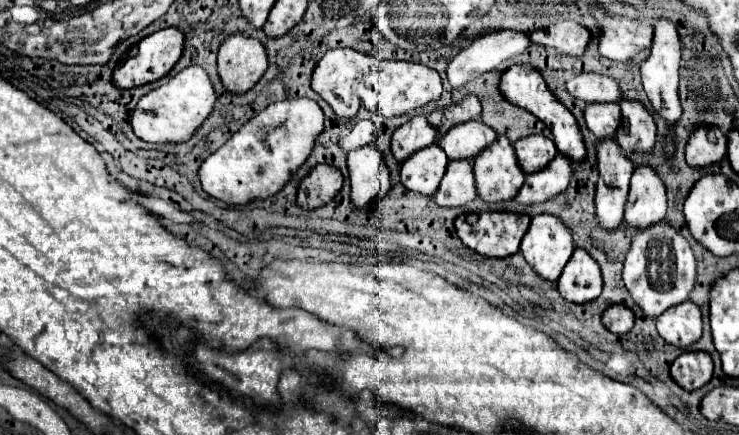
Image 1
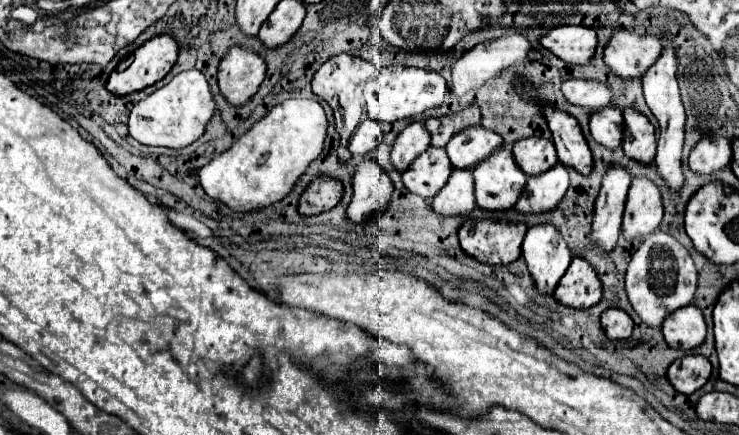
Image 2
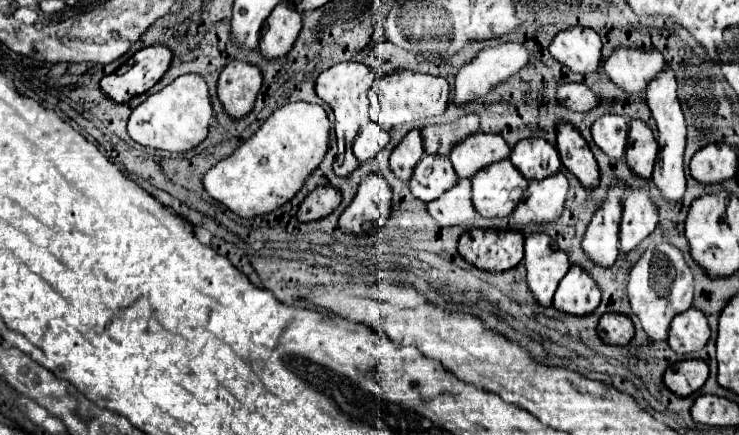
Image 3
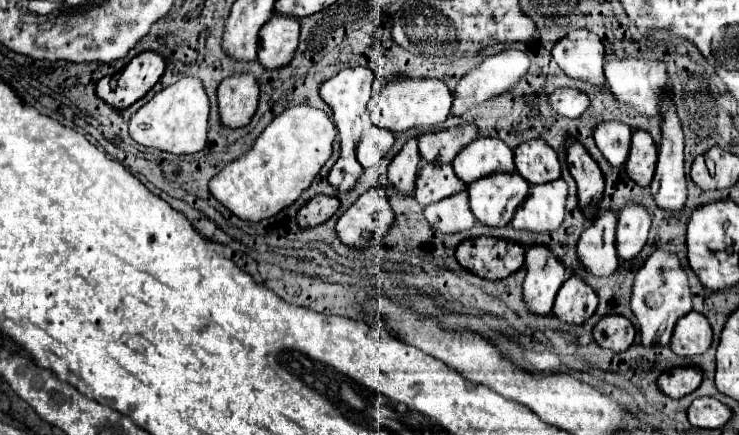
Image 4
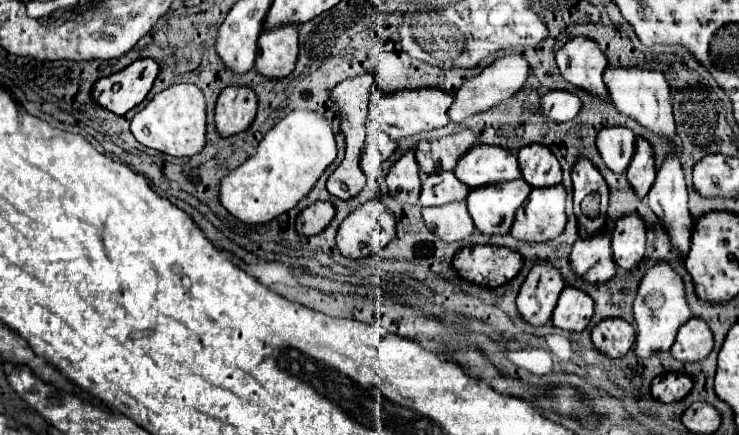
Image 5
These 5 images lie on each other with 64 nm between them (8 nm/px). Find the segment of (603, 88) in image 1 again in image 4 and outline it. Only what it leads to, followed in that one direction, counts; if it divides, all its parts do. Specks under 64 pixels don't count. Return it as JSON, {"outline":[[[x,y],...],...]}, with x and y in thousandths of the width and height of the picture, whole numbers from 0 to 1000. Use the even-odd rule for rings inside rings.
{"outline":[[[755,202],[744,216],[744,239],[758,267],[782,271],[798,244],[798,225],[777,202]]]}

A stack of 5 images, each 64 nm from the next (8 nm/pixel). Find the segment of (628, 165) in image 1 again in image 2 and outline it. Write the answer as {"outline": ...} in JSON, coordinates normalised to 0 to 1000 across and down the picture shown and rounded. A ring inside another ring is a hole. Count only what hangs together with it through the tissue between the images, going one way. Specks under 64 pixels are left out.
{"outline":[[[825,382],[815,409],[815,428],[806,455],[801,547],[817,575],[825,579],[842,529],[842,487],[855,405],[842,382]]]}

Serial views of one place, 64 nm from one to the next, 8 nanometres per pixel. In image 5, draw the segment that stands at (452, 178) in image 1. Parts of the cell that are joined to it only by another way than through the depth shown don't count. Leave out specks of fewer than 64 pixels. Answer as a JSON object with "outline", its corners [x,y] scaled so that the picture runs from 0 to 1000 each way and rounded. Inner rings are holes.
{"outline":[[[612,464],[590,478],[571,478],[574,510],[587,529],[601,556],[628,552],[639,529],[641,510],[631,483],[631,464]]]}

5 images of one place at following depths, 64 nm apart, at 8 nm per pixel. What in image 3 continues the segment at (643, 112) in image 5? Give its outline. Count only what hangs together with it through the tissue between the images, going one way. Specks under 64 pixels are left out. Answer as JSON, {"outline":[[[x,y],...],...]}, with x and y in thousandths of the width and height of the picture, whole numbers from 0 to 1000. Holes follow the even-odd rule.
{"outline":[[[834,106],[817,143],[817,166],[844,211],[871,216],[877,184],[899,152],[899,129],[890,110],[871,106]]]}

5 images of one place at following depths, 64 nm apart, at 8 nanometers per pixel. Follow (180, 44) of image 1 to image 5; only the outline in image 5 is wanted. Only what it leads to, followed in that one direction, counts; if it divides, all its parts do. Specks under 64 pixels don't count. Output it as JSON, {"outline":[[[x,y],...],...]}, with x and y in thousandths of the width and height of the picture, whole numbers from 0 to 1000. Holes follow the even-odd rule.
{"outline":[[[187,133],[165,166],[135,179],[124,202],[124,221],[154,262],[171,262],[198,225],[214,170],[217,147],[208,133]]]}

